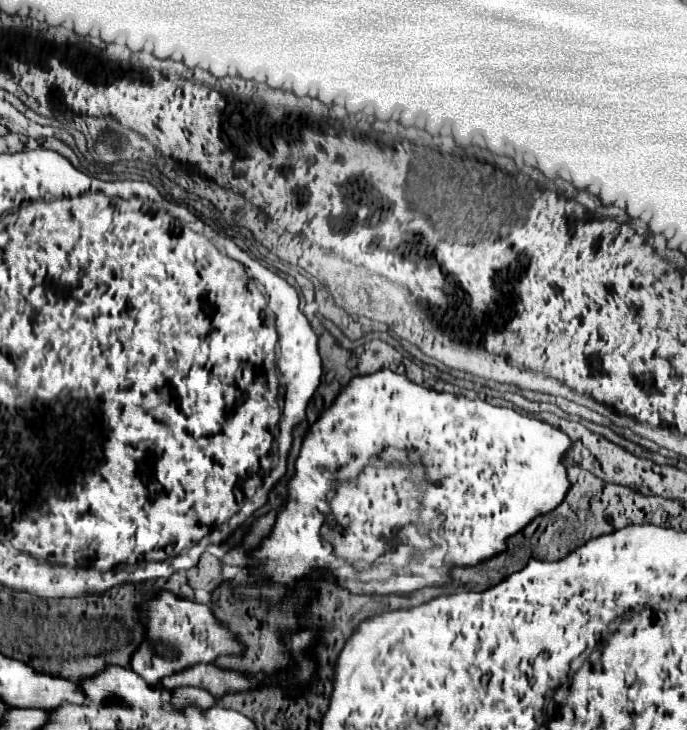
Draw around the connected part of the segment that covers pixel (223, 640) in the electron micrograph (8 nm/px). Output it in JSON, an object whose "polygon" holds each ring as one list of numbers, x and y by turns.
{"polygon":[[161,592,157,598,143,604,143,624,147,626,147,640,139,646,139,650,131,658,131,670,135,670,147,684,155,686,163,678,173,676,173,672,181,672,185,668,191,668,195,664,203,662,215,662,219,656,231,656,231,654,243,654,243,644,237,640,237,636,221,624,221,620,211,612,209,606,177,598,171,592]]}

